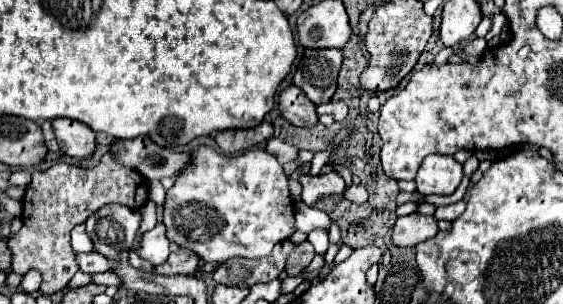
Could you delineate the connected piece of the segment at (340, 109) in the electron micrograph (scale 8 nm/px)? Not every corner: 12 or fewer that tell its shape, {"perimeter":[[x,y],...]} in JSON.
{"perimeter":[[346,102],[316,105],[318,115],[327,114],[336,122],[348,116]]}

